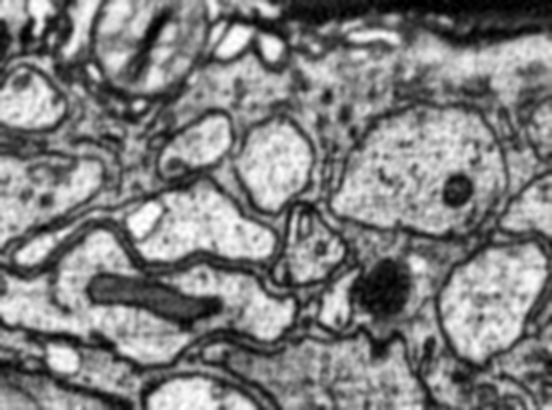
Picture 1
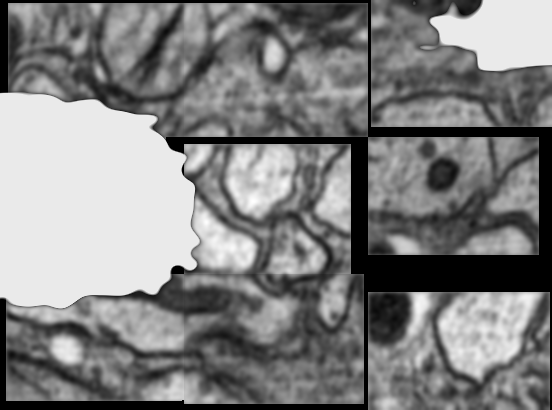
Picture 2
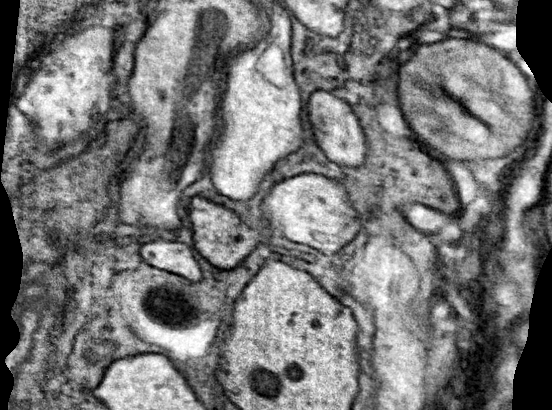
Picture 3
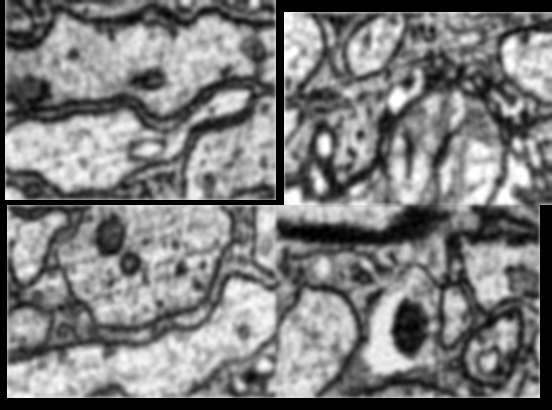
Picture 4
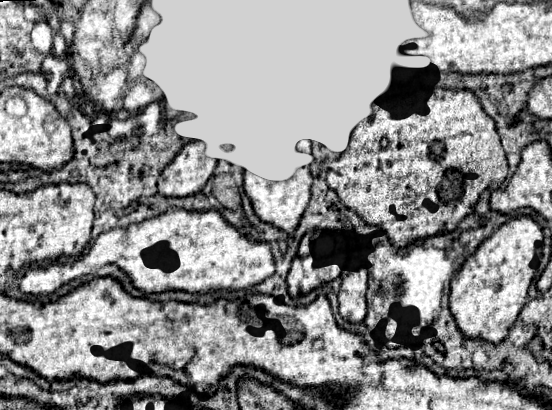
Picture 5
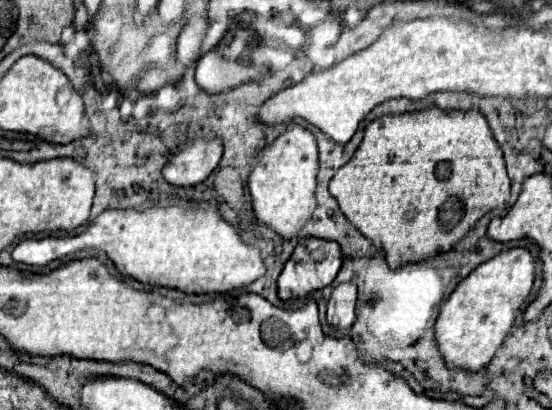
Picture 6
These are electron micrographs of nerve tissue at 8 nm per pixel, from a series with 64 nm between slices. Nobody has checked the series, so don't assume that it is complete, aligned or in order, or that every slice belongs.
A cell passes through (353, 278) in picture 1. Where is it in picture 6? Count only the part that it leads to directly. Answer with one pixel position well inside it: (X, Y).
(342, 307)

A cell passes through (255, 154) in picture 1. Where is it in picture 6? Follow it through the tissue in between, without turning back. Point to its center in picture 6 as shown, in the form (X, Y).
(283, 189)

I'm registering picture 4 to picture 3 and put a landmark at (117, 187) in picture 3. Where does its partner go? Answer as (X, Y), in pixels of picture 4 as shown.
(505, 241)

